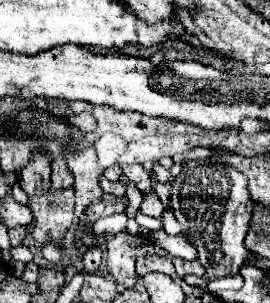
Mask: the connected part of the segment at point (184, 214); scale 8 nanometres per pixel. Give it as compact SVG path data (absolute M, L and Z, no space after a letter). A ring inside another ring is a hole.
M210 158L200 160L188 160L182 164L182 172L172 184L172 210L176 220L180 222L182 230L190 236L194 248L198 250L196 260L204 266L206 274L204 278L224 278L224 276L236 276L240 268L250 258L250 252L246 252L244 236L248 232L248 222L252 216L254 202L250 198L250 192L246 188L246 176L222 162L212 162Z

